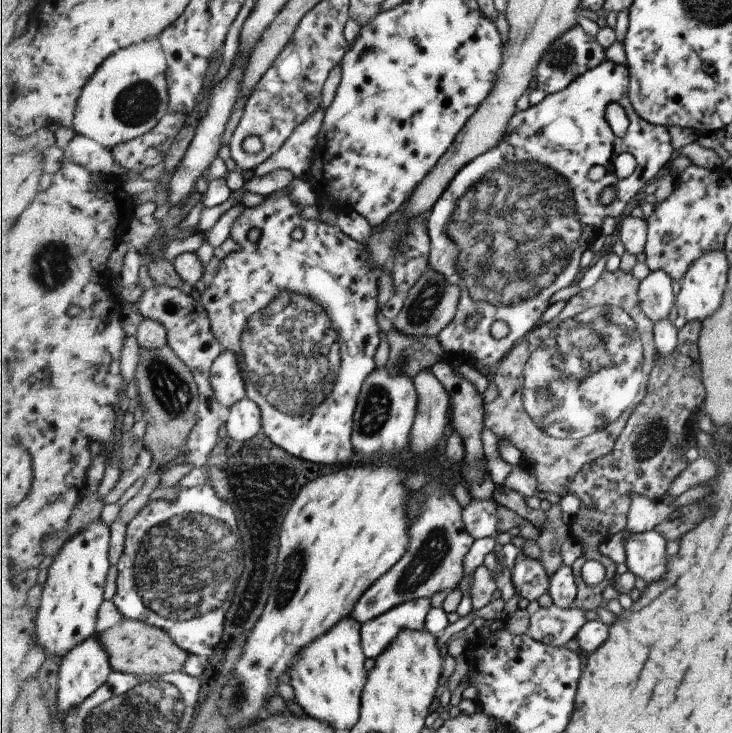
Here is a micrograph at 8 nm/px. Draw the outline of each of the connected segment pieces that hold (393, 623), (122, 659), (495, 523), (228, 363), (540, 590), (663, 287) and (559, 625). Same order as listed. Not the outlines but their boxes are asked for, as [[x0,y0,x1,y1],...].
[[362,599,431,661],[96,619,190,676],[463,498,499,540],[211,349,246,408],[511,551,550,602],[638,270,676,325],[527,604,587,647]]

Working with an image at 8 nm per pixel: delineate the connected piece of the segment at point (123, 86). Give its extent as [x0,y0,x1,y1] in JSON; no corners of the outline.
[74,37,169,149]

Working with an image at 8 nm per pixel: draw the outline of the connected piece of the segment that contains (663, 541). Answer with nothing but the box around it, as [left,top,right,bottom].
[625,530,667,584]

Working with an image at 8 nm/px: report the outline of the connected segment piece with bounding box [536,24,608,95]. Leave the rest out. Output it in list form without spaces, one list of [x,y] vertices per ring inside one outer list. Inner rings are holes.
[[[581,24],[577,28],[571,28],[567,34],[559,38],[543,56],[539,68],[537,68],[537,88],[546,95],[556,94],[568,88],[575,80],[578,80],[585,72],[599,67],[608,59],[606,49],[599,44],[596,37],[589,36]]]

